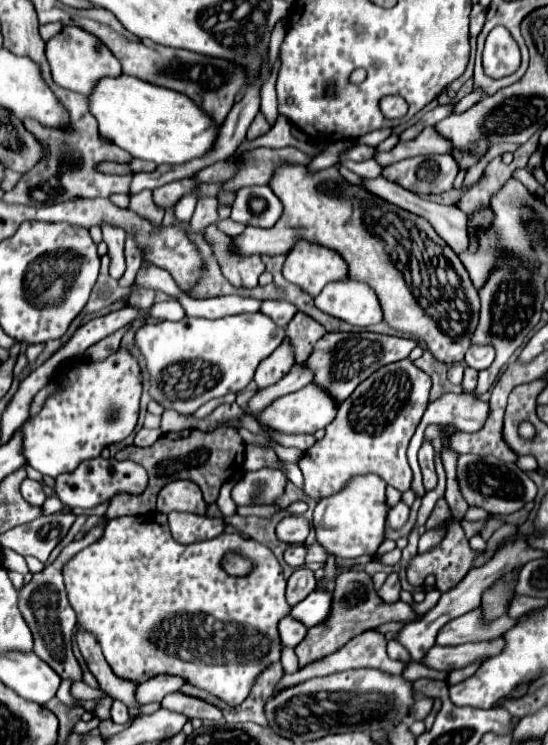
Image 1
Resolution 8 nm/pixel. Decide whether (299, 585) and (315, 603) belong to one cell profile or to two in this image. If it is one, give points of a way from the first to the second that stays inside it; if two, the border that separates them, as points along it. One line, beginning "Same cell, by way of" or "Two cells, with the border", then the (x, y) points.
Two cells, with the border (292, 608), (295, 607), (297, 603), (303, 601), (303, 599), (305, 599), (307, 595), (310, 595), (313, 591), (316, 590)

